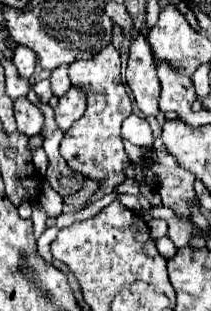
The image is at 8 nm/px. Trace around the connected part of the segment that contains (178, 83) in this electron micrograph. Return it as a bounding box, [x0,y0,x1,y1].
[157,61,195,119]

